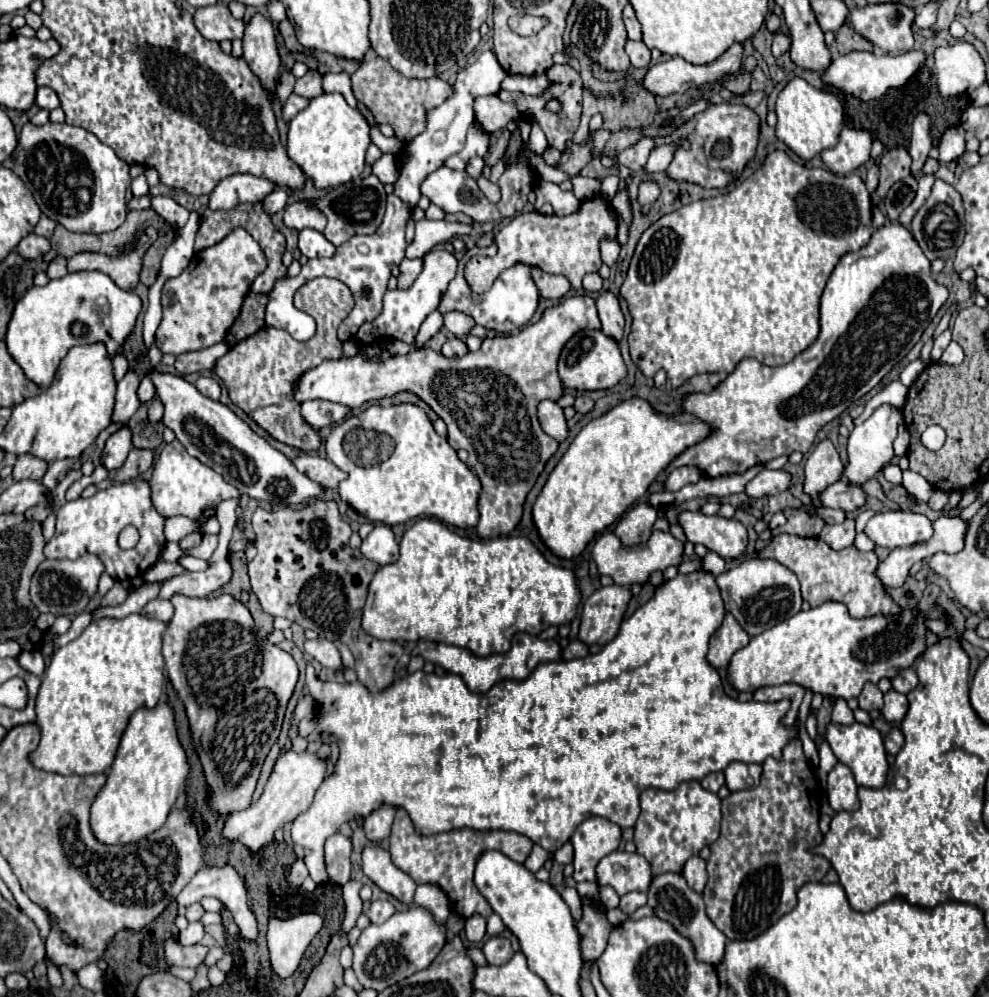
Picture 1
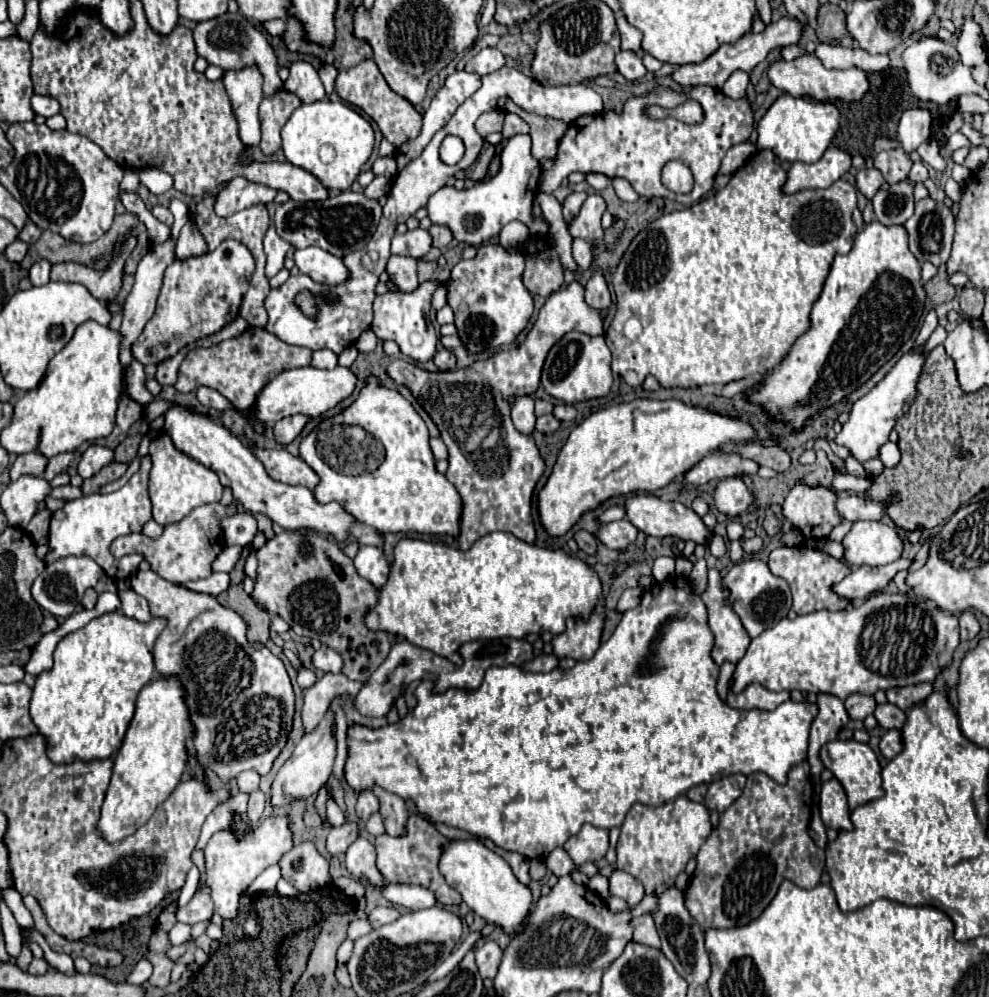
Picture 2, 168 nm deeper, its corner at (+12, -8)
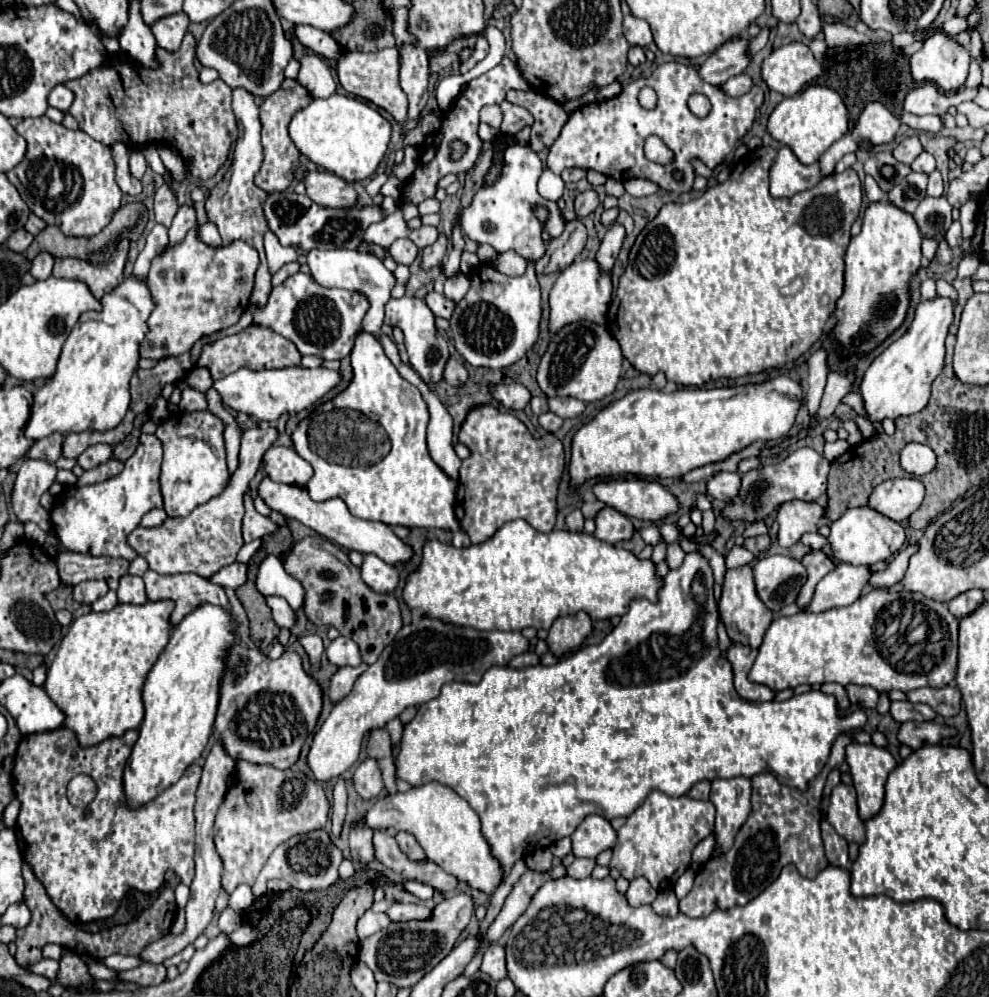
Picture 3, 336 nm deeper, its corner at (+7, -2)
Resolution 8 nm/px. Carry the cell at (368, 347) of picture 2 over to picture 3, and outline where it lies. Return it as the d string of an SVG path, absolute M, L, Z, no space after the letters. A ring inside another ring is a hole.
M311 250L307 254L307 264L311 268L311 276L315 278L317 284L327 286L327 288L345 288L351 292L365 294L369 300L369 310L363 318L361 328L371 334L379 334L383 326L383 308L385 302L391 300L391 290L395 286L395 276L391 270L383 266L383 262L369 252L359 252L359 250Z

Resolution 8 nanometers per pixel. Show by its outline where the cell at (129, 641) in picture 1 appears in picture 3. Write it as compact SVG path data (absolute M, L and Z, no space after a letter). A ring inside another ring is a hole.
M149 600L139 606L117 604L109 612L89 612L71 624L67 636L57 648L57 656L47 672L43 688L49 698L65 712L65 726L77 734L81 746L95 746L107 738L123 736L123 732L139 728L145 714L141 690L151 666L157 662L159 654L169 642L169 616L173 612L173 606L173 600Z

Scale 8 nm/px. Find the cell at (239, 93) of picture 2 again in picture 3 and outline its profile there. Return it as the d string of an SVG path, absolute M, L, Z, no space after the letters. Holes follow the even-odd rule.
M237 88L237 90L233 90L233 112L235 112L237 126L239 126L239 138L237 138L235 152L233 152L233 164L227 170L227 174L223 176L223 180L211 190L211 194L205 202L205 210L207 210L209 222L213 222L219 228L219 234L221 234L225 246L229 246L233 240L243 240L259 252L261 262L255 272L255 288L253 288L251 302L263 306L271 292L271 274L267 270L267 260L265 260L265 252L263 252L263 236L267 232L267 222L263 218L263 202L267 198L267 192L261 190L259 186L255 186L255 182L253 182L253 178L263 162L259 104L247 90Z

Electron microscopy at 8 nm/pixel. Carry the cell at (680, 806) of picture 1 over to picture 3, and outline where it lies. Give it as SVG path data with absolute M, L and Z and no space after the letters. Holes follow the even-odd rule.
M653 790L619 828L611 868L617 868L627 880L643 876L659 892L671 890L677 878L689 868L693 848L713 832L713 820L715 806L711 802L693 800L689 796L671 798L659 790Z

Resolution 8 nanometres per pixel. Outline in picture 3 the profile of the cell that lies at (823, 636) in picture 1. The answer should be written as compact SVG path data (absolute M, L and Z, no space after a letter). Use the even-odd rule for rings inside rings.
M871 590L857 598L851 606L833 608L821 614L797 612L795 616L777 618L759 648L759 656L749 672L749 680L763 684L773 692L795 688L799 684L859 684L873 686L877 692L889 690L915 690L915 688L941 688L949 686L957 670L957 628L959 620L949 614L947 606L941 602L927 600L919 592L887 592Z

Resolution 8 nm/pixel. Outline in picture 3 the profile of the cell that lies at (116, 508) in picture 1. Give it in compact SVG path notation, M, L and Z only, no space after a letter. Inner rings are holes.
M141 434L135 454L125 462L121 474L93 486L73 486L55 496L51 508L51 526L61 544L79 554L111 556L133 560L137 554L127 544L127 536L139 526L143 514L153 508L163 508L159 472L163 448L157 436Z

